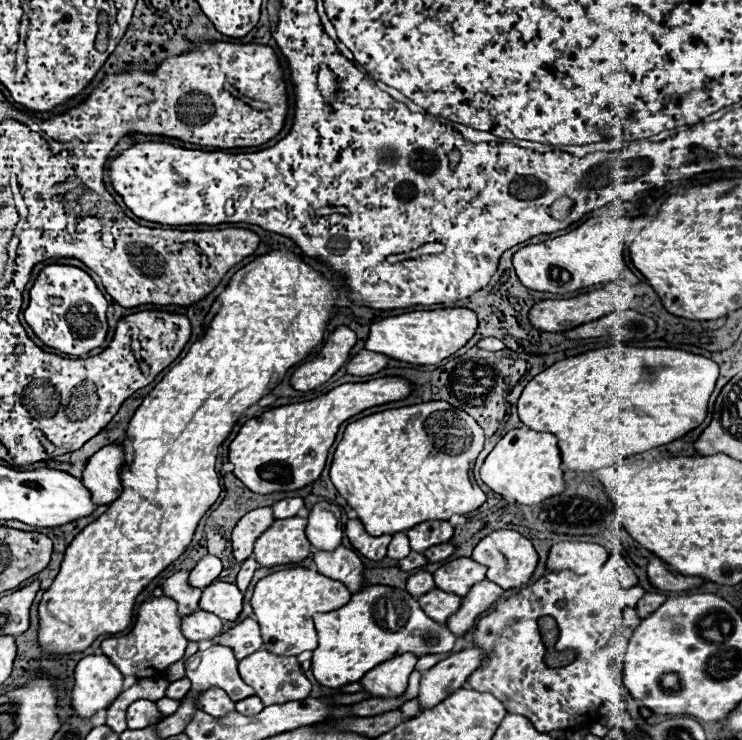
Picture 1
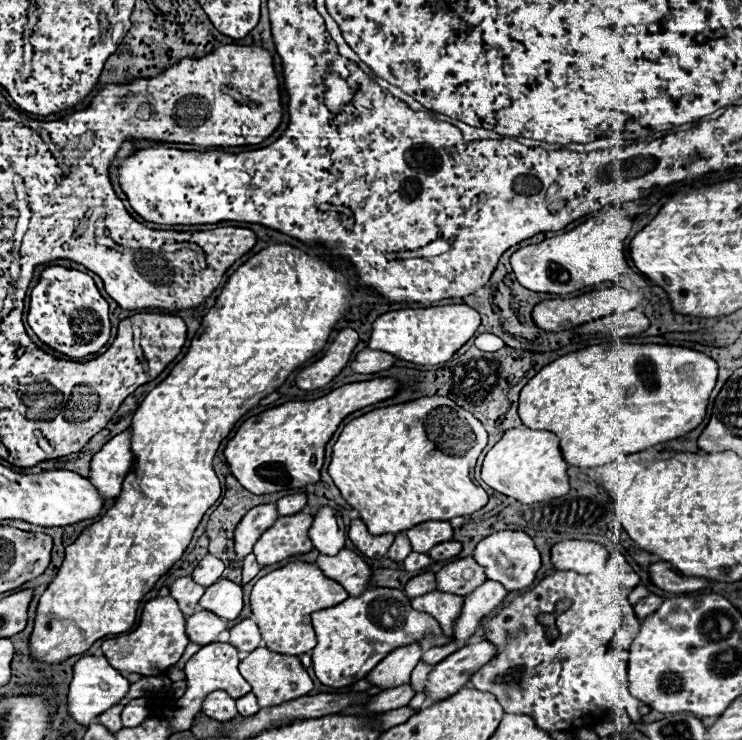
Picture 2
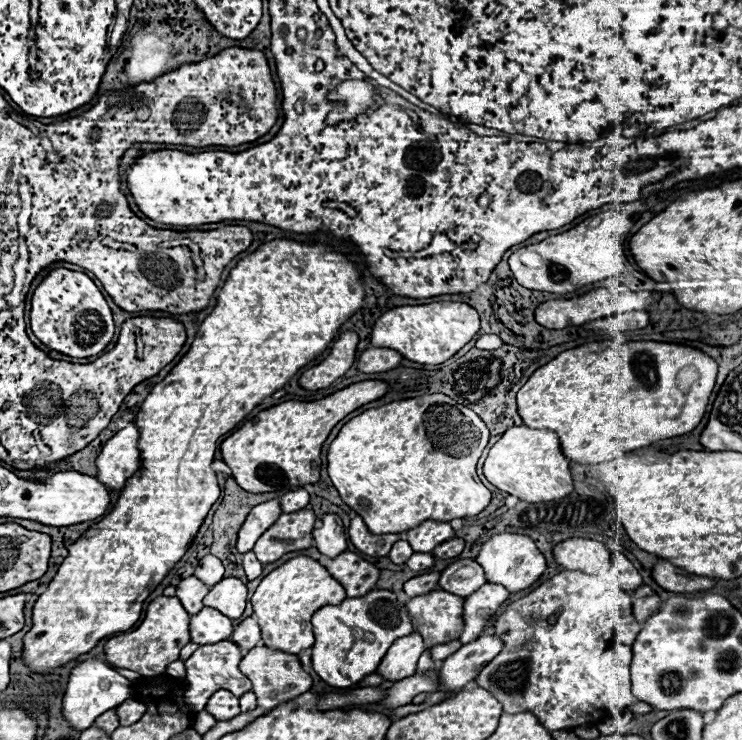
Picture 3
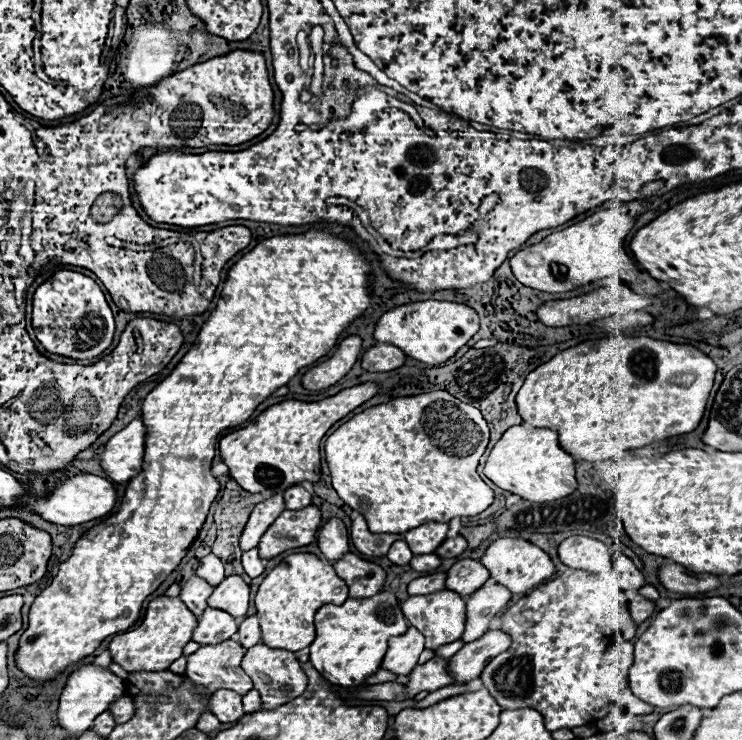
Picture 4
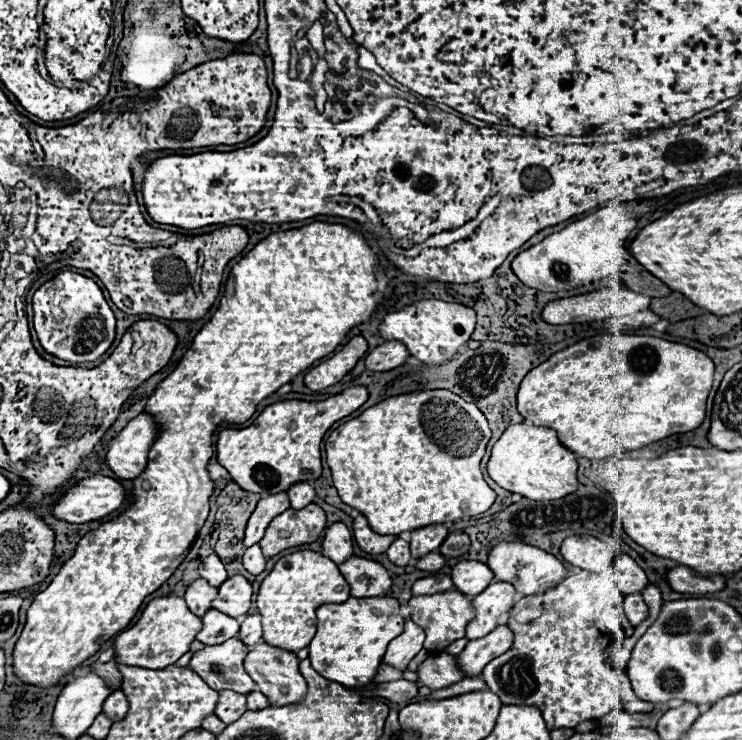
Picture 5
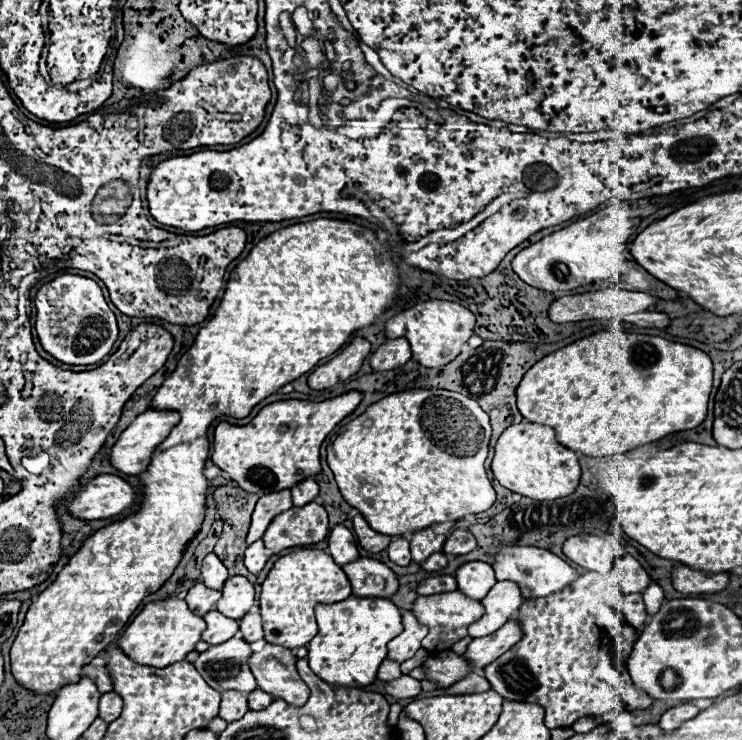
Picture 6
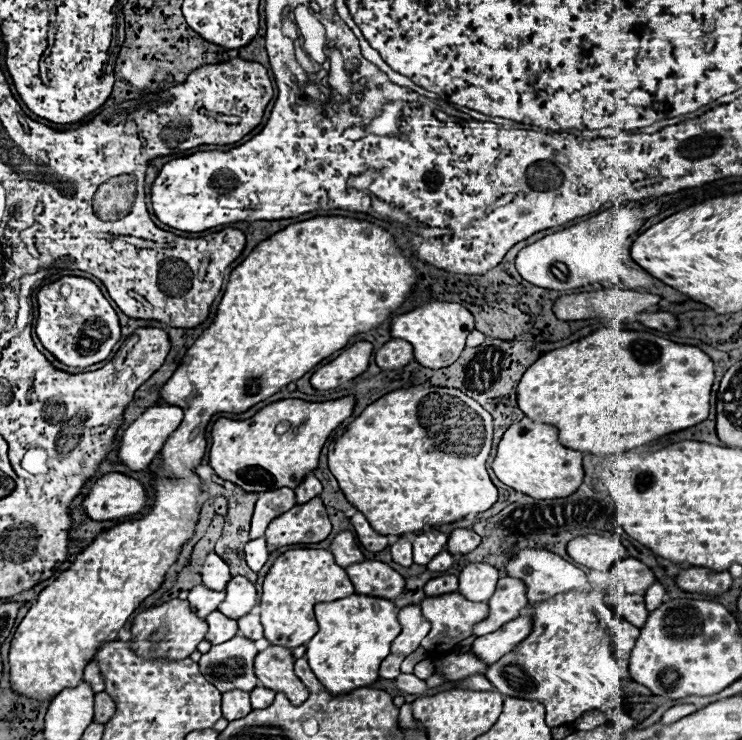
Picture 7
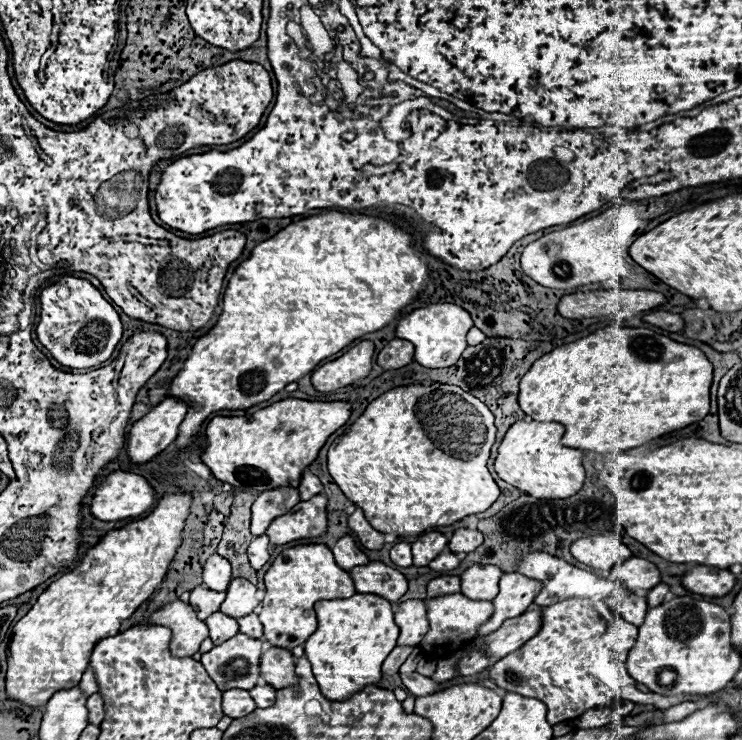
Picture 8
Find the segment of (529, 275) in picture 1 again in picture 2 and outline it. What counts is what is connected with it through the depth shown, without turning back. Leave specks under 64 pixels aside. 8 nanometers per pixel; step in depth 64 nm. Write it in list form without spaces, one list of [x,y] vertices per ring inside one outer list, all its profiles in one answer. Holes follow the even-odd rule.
[[[606,212],[594,218],[588,218],[574,230],[546,238],[540,244],[524,246],[510,256],[512,270],[518,282],[534,292],[552,292],[552,294],[568,294],[580,290],[584,286],[600,284],[606,280],[614,280],[626,270],[624,256],[624,240],[628,238],[630,224],[622,216],[610,216],[618,212]]]

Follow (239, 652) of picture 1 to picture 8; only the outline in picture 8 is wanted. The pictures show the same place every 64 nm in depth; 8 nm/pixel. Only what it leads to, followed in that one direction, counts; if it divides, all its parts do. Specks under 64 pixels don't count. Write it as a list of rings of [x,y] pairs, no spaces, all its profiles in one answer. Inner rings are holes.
[[[248,614],[248,616],[242,616],[238,618],[238,624],[240,624],[240,632],[242,634],[248,634],[250,638],[262,638],[262,624],[258,620],[258,614]]]

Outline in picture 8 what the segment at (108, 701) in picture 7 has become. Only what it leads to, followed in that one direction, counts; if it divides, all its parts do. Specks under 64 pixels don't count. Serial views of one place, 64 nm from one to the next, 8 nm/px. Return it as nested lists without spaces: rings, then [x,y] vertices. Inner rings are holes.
[[[92,694],[88,696],[88,722],[90,724],[100,724],[104,718],[104,704],[102,704],[102,698],[98,694]]]

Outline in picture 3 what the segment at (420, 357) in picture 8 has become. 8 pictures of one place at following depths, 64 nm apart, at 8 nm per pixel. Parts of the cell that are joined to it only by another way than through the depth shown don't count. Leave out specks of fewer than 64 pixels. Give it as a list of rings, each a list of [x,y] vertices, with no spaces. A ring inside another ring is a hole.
[[[432,302],[400,306],[380,316],[372,328],[372,346],[398,350],[404,358],[418,364],[442,364],[468,344],[480,328],[478,312],[462,302]]]

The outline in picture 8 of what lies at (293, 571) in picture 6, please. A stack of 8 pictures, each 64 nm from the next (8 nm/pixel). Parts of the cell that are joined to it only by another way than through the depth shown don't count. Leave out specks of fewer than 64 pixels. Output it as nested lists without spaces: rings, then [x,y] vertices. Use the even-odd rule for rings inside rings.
[[[306,544],[284,550],[270,566],[264,576],[266,596],[262,600],[260,622],[264,626],[264,636],[272,646],[294,648],[308,640],[316,630],[316,612],[314,602],[348,598],[356,594],[354,582],[348,572],[336,566],[332,550],[326,544]]]

